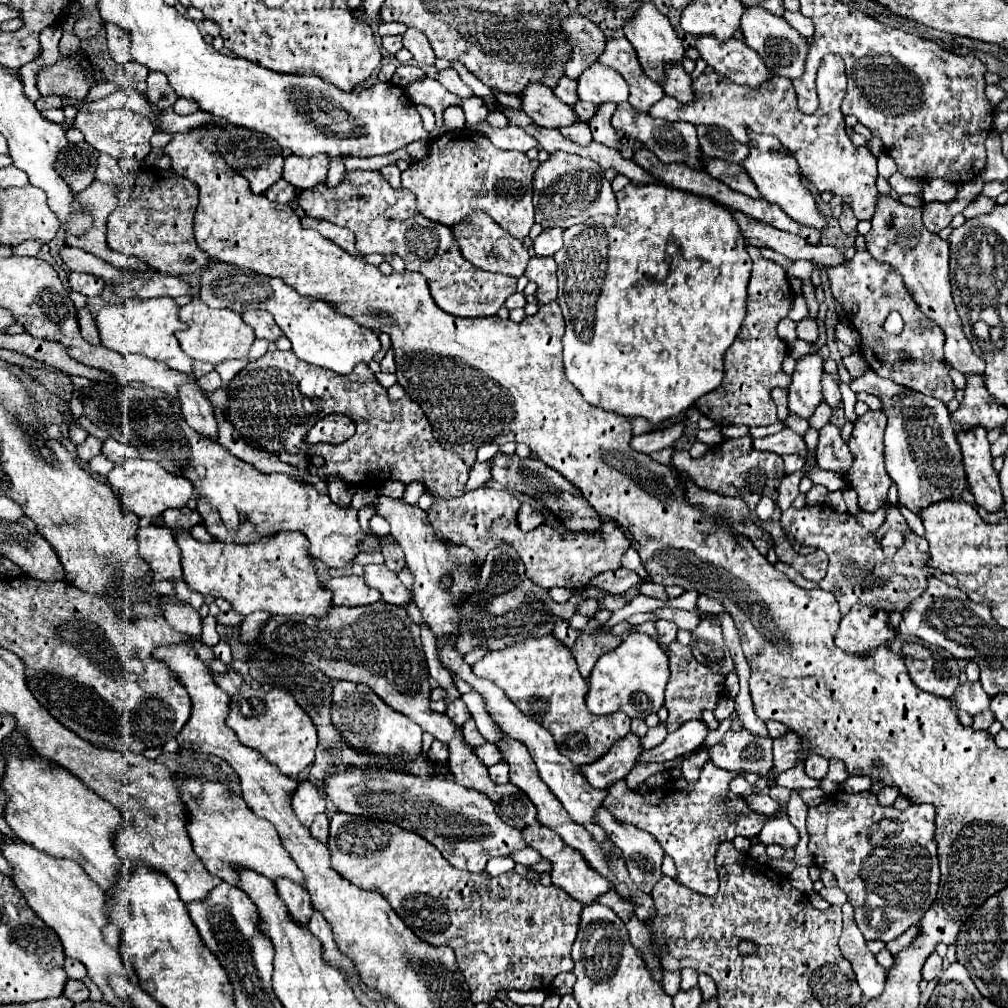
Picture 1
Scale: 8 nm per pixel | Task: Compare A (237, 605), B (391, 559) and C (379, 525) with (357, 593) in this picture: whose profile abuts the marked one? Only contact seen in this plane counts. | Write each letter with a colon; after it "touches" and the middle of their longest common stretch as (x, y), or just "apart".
A: touches (331, 591)
B: apart
C: apart

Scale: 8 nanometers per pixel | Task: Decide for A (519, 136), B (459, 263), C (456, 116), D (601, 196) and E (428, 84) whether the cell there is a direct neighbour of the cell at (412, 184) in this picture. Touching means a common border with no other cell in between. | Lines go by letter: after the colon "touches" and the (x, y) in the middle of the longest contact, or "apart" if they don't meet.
A: touches (499, 146)
B: touches (418, 211)
C: touches (456, 131)
D: touches (532, 193)
E: touches (437, 136)

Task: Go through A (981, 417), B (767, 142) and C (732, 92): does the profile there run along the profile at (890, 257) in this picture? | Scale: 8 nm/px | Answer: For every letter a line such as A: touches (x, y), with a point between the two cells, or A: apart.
A: touches (974, 375)
B: apart
C: touches (875, 207)

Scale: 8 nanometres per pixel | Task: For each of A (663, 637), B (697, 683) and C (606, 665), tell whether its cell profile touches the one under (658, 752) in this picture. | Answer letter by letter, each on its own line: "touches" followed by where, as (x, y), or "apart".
A: apart
B: touches (683, 724)
C: apart

